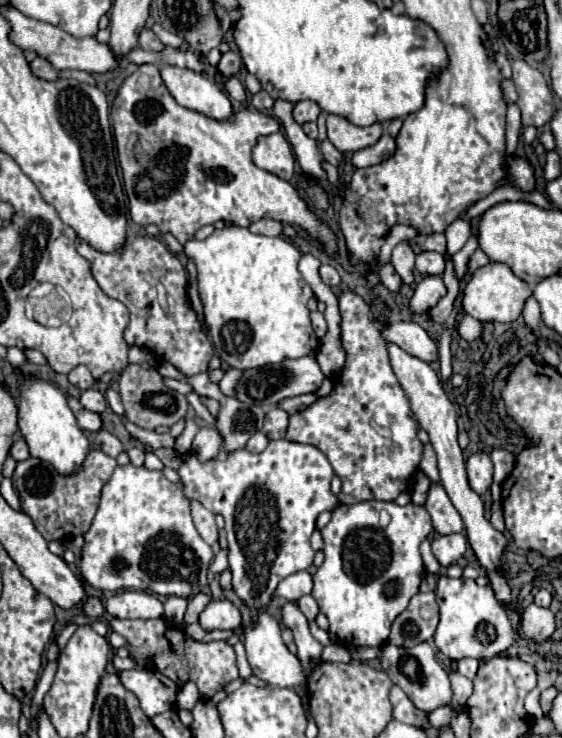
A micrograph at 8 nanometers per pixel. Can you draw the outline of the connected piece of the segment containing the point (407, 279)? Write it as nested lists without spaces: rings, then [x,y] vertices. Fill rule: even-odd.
[[[400,242],[394,246],[391,262],[394,269],[402,278],[404,284],[412,285],[414,282],[413,271],[415,268],[415,254],[408,242]]]

